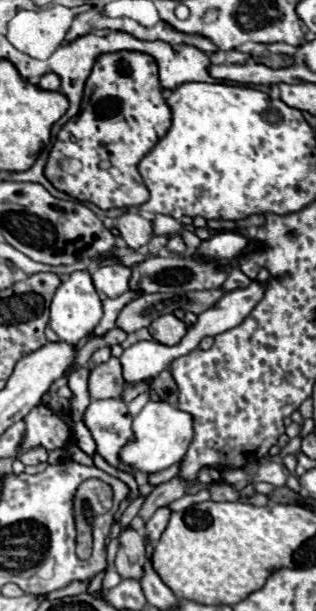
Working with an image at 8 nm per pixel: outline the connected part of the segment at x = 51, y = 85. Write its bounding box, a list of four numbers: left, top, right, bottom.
[37,74,61,92]

